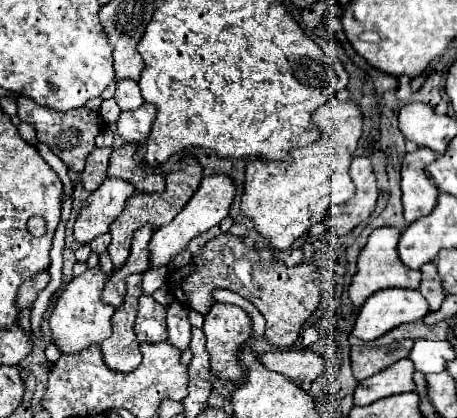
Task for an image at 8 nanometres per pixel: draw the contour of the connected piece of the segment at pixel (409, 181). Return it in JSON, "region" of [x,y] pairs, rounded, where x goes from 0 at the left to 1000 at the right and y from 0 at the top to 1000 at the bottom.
{"region":[[[915,354],[910,364],[884,373],[875,407],[880,416],[875,450],[880,450],[880,493],[888,536],[902,536],[906,526],[941,512],[954,488],[958,455],[928,416],[928,397],[937,397],[937,388],[945,383],[954,383],[954,368],[937,354]]]}

